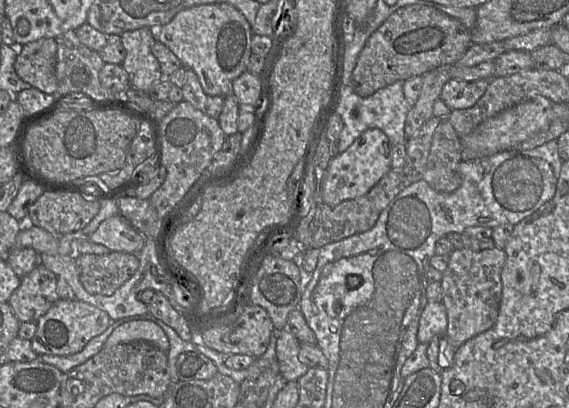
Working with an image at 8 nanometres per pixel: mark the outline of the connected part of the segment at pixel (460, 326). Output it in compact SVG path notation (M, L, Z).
M497 247L484 249L481 251L472 251L467 248L454 249L449 256L447 268L442 272L442 303L447 313L446 336L455 349L460 347L469 339L483 333L495 324L502 295L501 271L506 260L504 249Z

